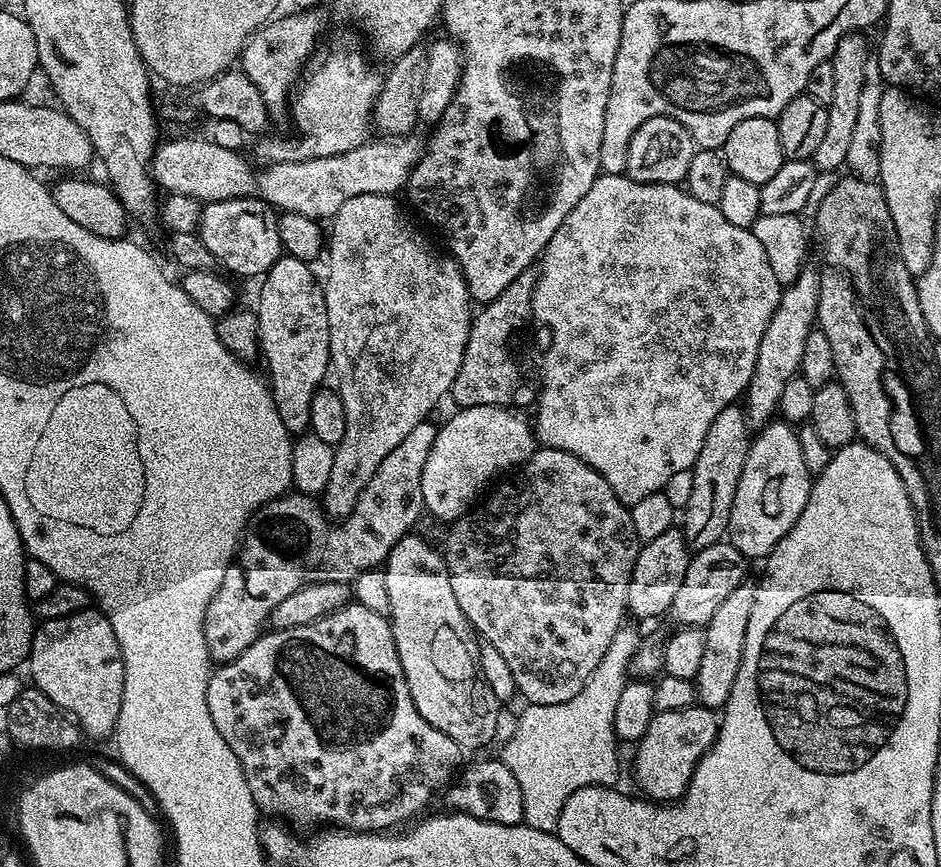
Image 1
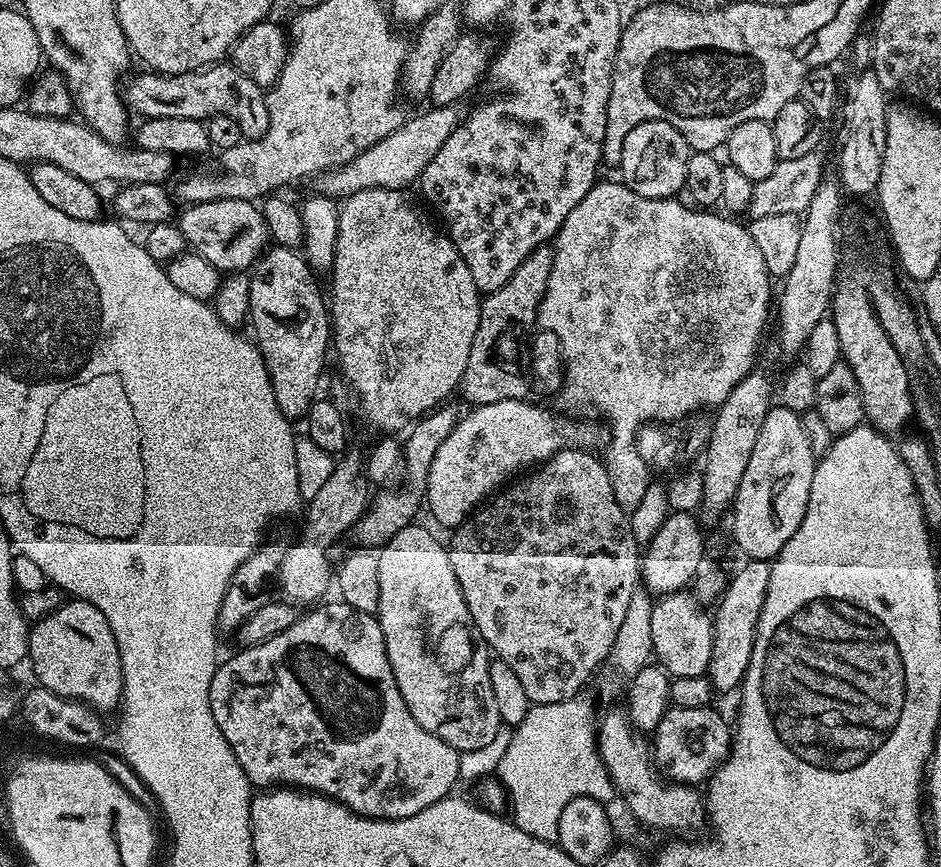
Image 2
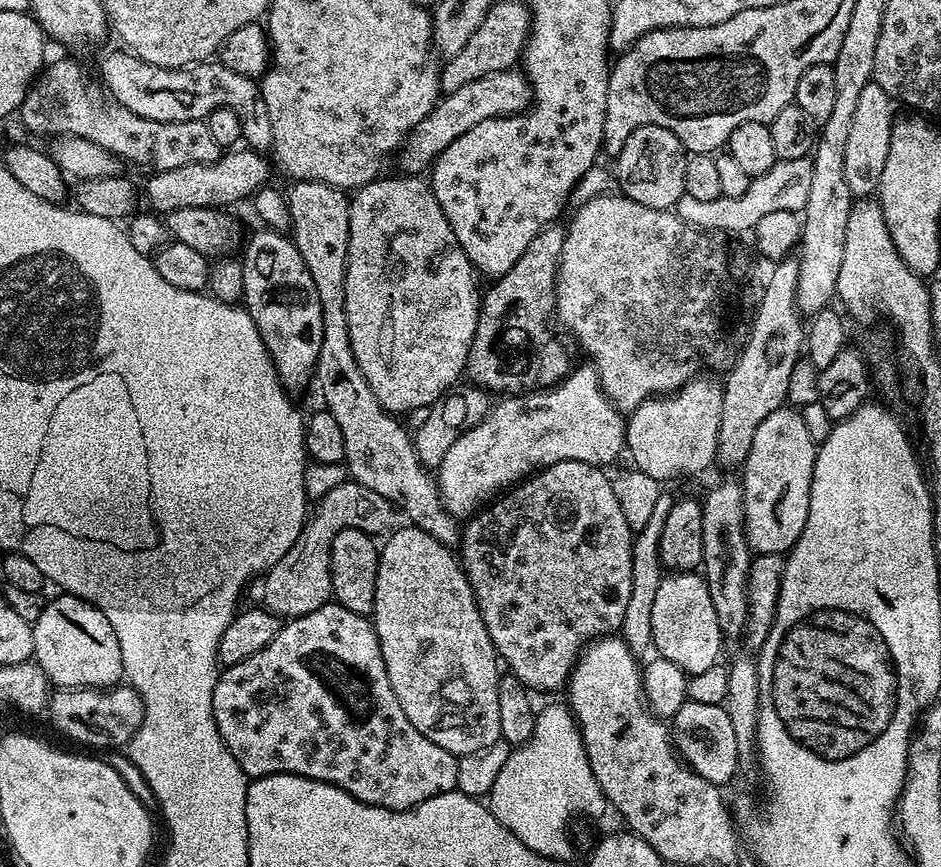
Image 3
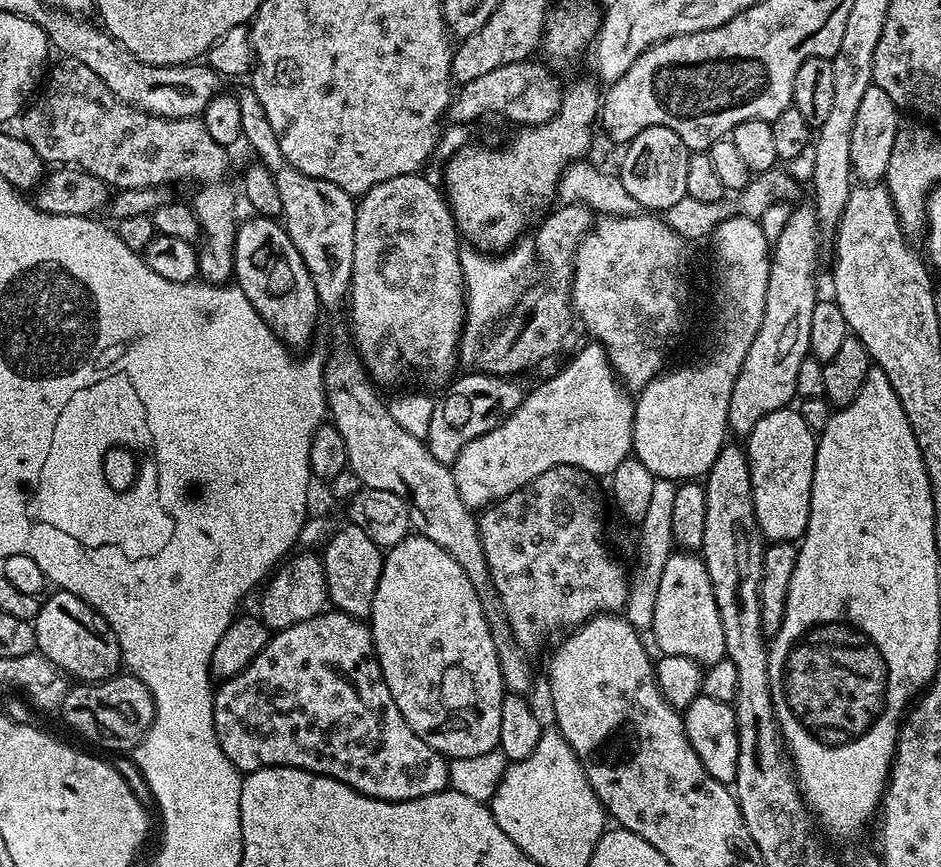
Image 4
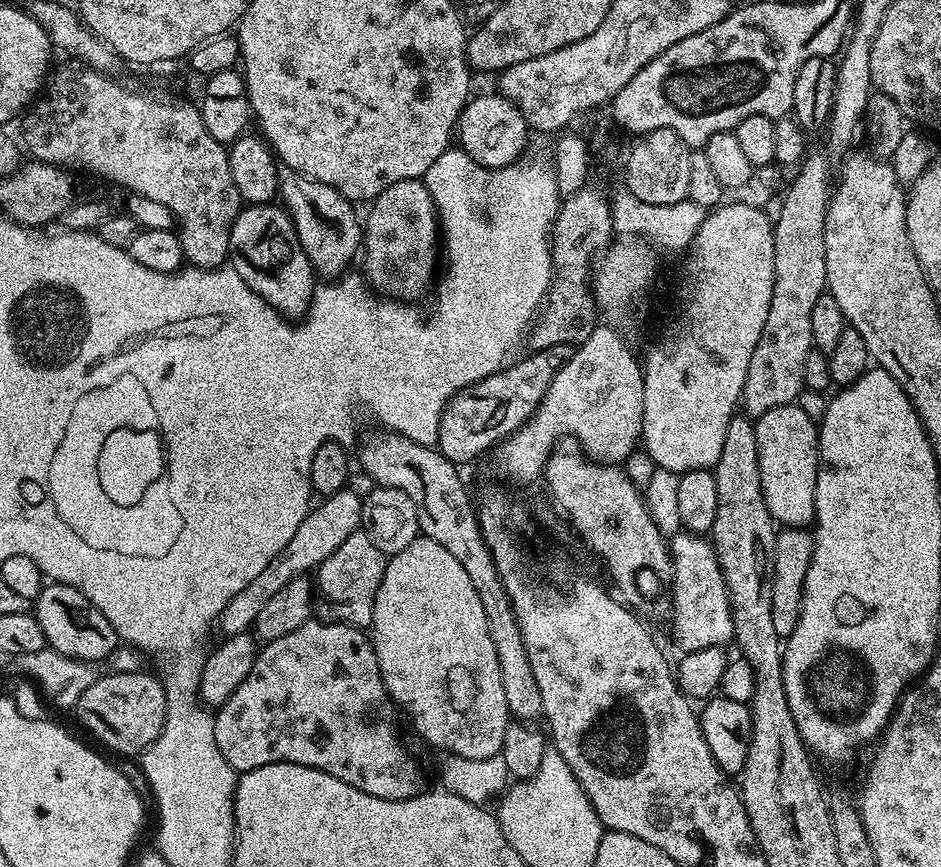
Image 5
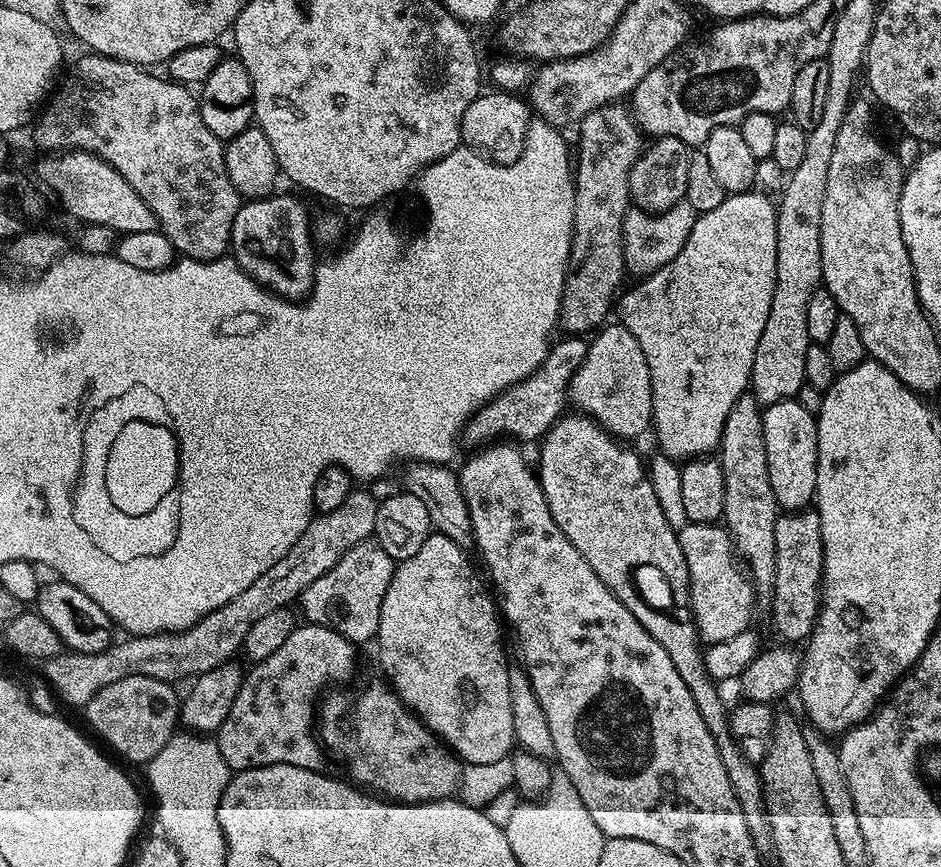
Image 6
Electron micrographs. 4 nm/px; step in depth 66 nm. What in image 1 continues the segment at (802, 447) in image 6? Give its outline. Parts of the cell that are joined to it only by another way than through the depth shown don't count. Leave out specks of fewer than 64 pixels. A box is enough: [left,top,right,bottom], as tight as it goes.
[726,418,813,558]

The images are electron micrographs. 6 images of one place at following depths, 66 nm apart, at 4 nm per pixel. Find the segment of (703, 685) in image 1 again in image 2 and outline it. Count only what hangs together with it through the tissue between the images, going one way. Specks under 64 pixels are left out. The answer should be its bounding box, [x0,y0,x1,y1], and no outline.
[707,559,772,694]

